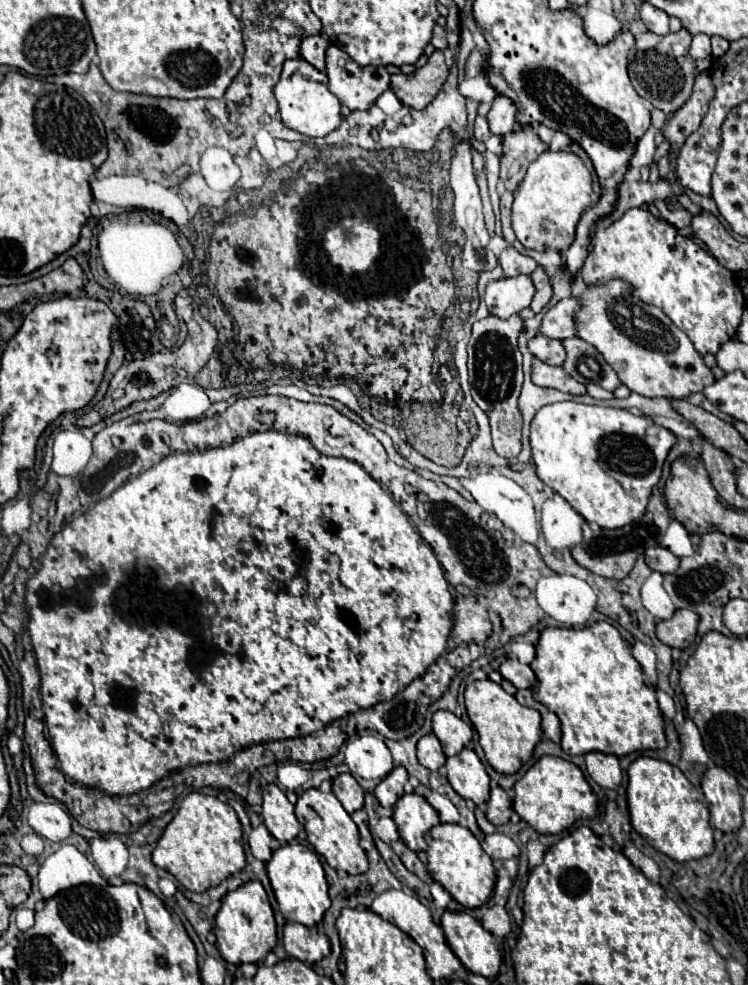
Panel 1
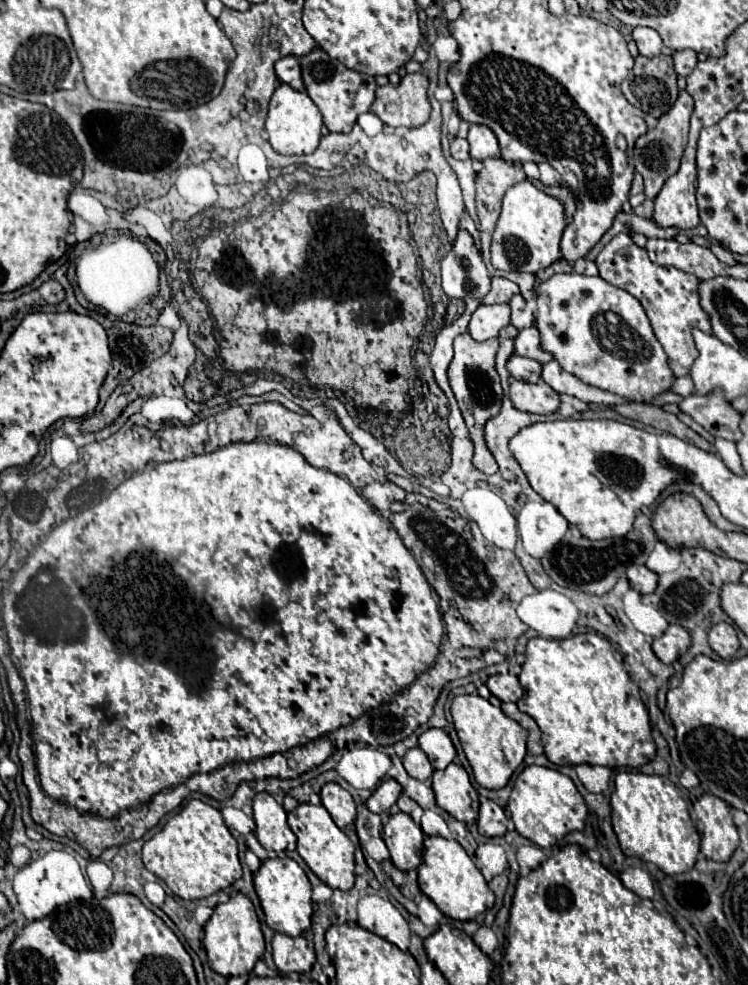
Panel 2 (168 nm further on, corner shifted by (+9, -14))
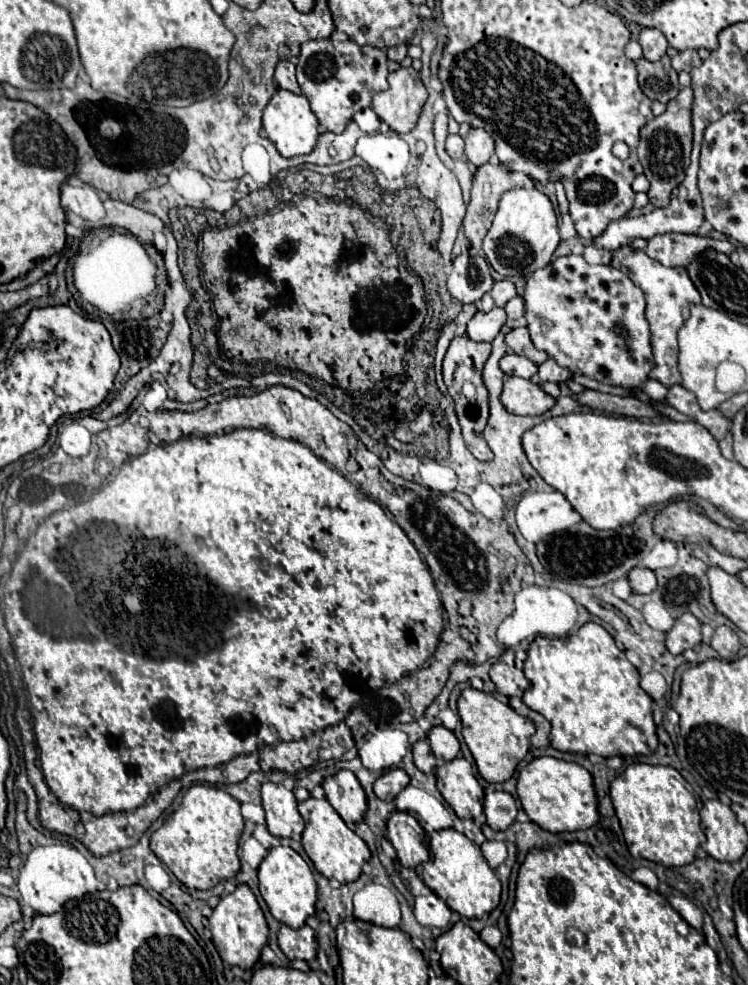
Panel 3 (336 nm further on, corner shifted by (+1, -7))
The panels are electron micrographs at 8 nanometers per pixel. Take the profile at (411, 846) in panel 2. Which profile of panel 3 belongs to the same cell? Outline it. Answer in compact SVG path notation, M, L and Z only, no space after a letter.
M393 812L389 816L387 840L397 850L397 858L405 868L415 868L429 860L425 830L407 812Z

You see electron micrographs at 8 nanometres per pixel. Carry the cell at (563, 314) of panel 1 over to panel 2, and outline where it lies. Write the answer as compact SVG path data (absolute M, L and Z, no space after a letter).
M531 325L531 327L519 331L519 335L515 337L515 355L529 357L539 363L547 363L553 359L551 353L541 349L541 333L539 333L537 325Z

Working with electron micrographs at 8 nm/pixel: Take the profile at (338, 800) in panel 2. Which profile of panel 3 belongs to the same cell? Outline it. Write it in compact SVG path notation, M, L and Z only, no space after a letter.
M339 770L331 776L325 776L321 786L325 790L325 798L349 828L363 820L367 812L367 800L361 782L351 770Z

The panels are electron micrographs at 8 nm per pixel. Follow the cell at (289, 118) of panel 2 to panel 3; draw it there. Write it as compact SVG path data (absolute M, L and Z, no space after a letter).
M277 90L275 96L269 100L269 104L265 106L263 130L283 158L309 154L315 148L315 142L319 138L319 124L309 108L309 100L305 100L303 94L297 96L293 92L285 92L285 90Z

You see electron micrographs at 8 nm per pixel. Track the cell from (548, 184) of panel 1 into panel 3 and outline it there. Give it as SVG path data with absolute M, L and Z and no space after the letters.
M513 188L501 196L499 210L487 236L483 238L481 248L485 252L489 266L495 272L499 272L505 278L513 278L513 276L529 276L537 268L549 264L559 242L561 240L557 232L557 216L551 200L537 188L531 190Z

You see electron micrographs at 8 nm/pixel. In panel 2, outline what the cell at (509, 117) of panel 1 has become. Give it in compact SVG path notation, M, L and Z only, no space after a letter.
M473 125L469 129L467 141L471 145L469 153L471 153L473 159L485 161L489 157L499 157L499 141L497 141L497 135L491 131L491 127Z

